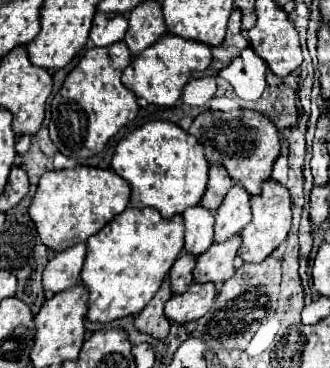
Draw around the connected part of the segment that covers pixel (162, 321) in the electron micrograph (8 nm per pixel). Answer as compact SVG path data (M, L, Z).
M165 279L161 289L157 291L157 295L147 303L145 311L135 315L137 331L147 333L147 335L151 335L157 341L163 341L167 337L169 327L171 327L169 319L165 319L165 315L163 315L163 305L165 305L167 299L171 299L171 285Z

